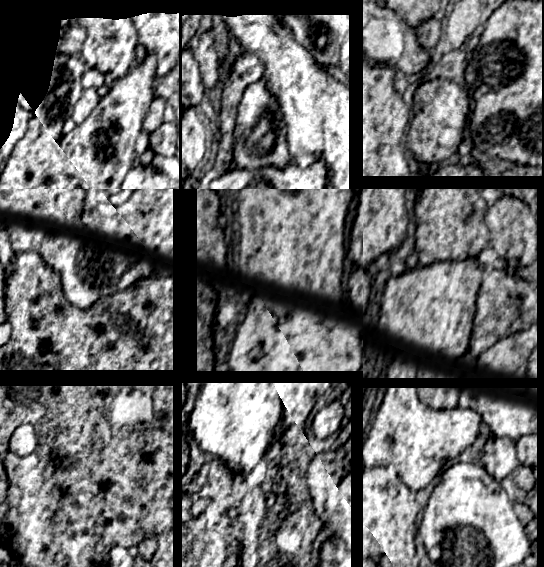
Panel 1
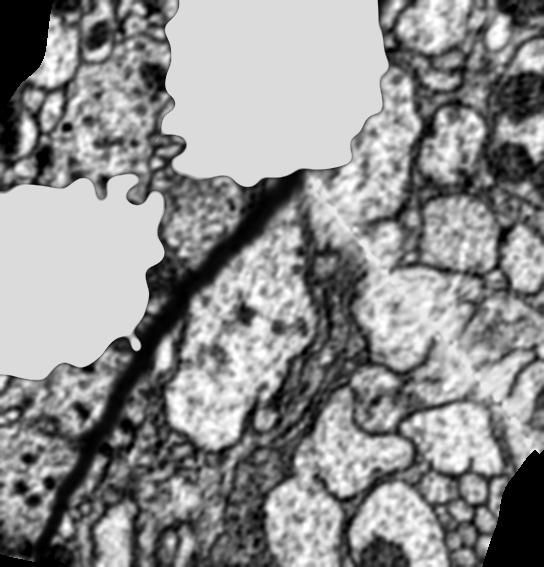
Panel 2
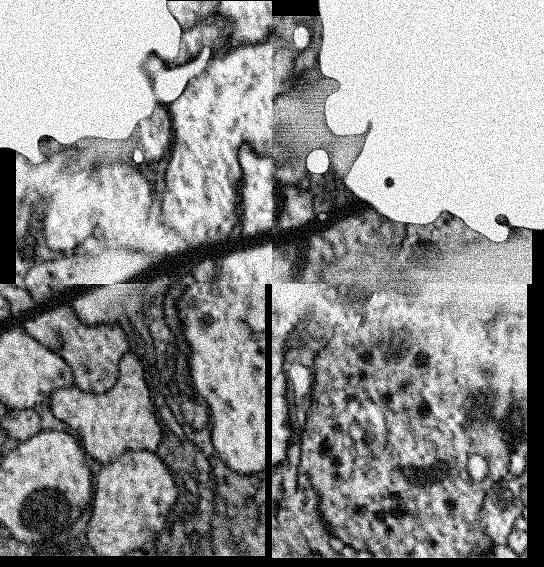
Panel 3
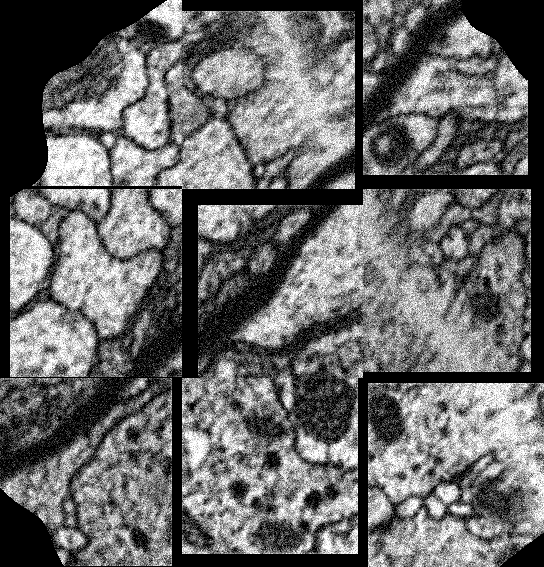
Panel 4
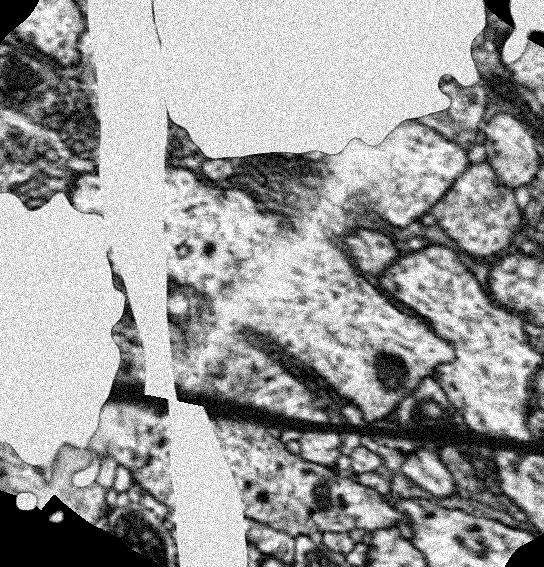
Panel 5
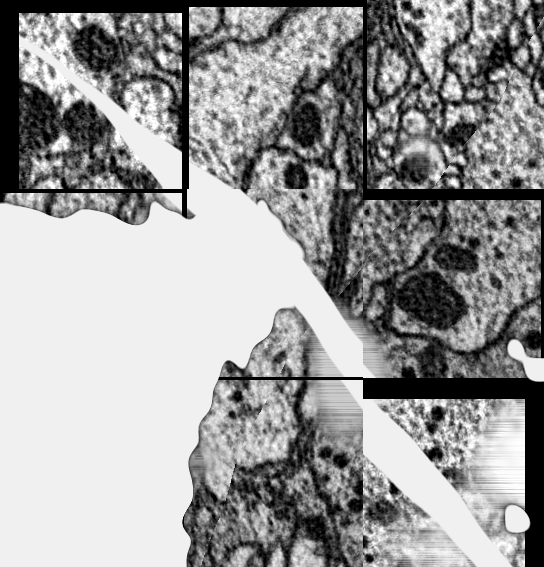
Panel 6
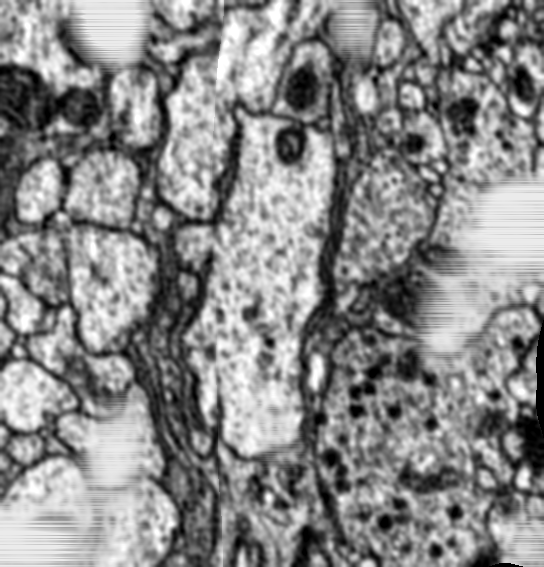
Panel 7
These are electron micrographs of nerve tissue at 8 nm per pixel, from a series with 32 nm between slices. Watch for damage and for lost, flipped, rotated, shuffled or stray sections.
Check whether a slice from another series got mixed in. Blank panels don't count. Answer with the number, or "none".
none

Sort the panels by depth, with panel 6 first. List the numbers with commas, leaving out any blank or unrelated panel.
6, 2, 7, 3, 4, 5, 1

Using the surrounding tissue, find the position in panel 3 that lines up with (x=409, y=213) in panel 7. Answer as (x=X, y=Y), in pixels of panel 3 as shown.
(x=375, y=235)

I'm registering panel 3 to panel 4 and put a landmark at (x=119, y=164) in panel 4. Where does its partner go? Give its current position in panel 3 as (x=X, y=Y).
(x=39, y=328)

